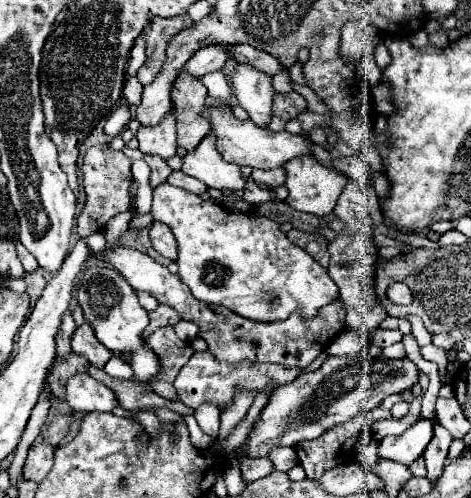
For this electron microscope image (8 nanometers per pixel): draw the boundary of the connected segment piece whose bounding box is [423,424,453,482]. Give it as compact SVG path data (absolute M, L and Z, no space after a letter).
M435 424L435 436L431 440L431 444L427 446L427 452L423 454L425 458L425 466L427 466L427 478L431 482L437 482L439 476L443 474L445 462L447 462L447 450L451 446L451 434Z

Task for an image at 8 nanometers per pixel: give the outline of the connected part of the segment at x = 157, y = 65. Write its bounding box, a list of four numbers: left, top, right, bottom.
[137,14,193,86]

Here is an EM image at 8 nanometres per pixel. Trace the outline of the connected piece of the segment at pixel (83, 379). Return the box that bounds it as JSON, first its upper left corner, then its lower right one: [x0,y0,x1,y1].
[67,374,119,412]

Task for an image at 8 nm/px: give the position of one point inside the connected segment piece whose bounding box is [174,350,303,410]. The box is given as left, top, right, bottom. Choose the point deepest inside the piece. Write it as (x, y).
(203, 379)

